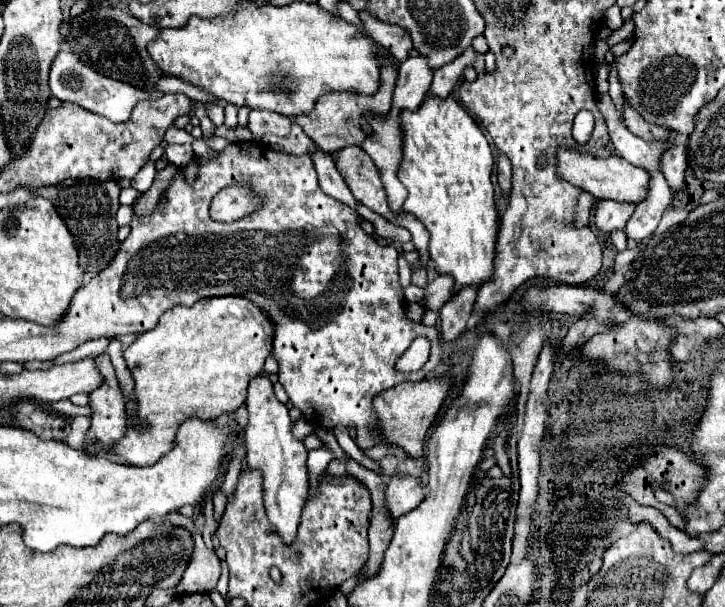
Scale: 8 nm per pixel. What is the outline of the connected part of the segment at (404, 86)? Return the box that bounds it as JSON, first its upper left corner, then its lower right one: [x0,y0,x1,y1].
[390,56,434,112]

